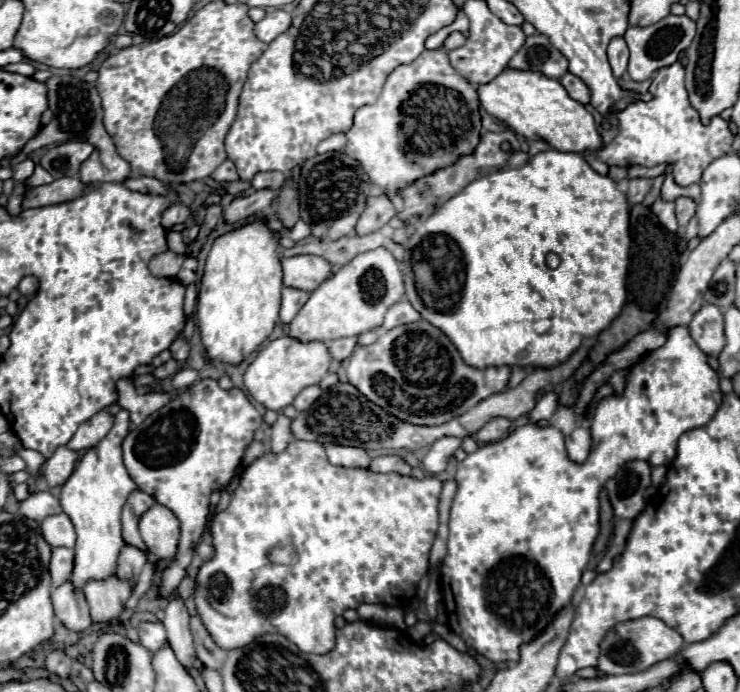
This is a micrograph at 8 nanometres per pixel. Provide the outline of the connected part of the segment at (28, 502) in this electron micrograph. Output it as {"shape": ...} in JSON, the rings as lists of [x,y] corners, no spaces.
{"shape":[[[38,491],[38,493],[30,493],[24,501],[18,501],[18,509],[24,517],[30,517],[34,521],[42,521],[48,515],[56,515],[62,511],[60,501],[48,493],[48,491]]]}

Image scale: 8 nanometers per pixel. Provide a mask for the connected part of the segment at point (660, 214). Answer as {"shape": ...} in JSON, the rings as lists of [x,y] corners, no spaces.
{"shape":[[[660,197],[654,201],[652,205],[652,213],[660,219],[660,223],[674,235],[678,235],[680,231],[680,225],[676,223],[676,215],[674,215],[674,205],[668,203],[668,201],[662,201]]]}

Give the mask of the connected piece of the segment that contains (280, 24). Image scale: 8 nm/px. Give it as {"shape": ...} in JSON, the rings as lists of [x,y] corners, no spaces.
{"shape":[[[274,9],[262,21],[258,21],[254,25],[254,33],[260,41],[270,43],[274,37],[278,37],[280,33],[284,33],[290,27],[290,21],[292,21],[292,15],[288,11]]]}

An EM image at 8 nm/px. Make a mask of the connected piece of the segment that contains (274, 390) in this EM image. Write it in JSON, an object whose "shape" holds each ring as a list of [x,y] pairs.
{"shape":[[[282,335],[278,339],[272,339],[250,363],[250,367],[244,373],[244,385],[250,391],[250,395],[272,411],[282,411],[288,407],[294,397],[308,385],[318,385],[324,375],[330,369],[330,353],[328,347],[322,341],[308,341],[302,343],[294,337]]]}

